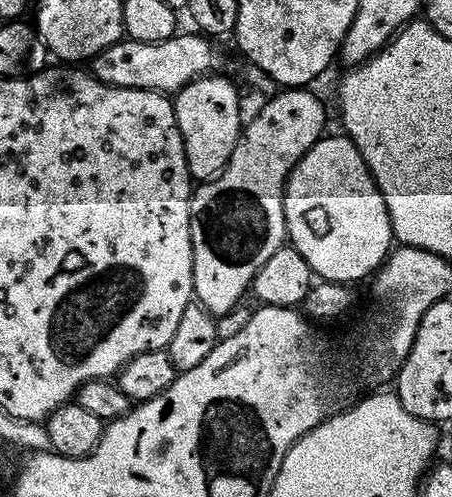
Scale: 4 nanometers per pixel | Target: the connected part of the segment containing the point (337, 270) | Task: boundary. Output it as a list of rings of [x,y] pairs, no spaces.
[[[323,136],[296,162],[285,184],[285,216],[288,241],[295,247],[318,279],[354,284],[381,269],[381,263],[394,249],[393,225],[377,181],[369,165],[348,136]]]

